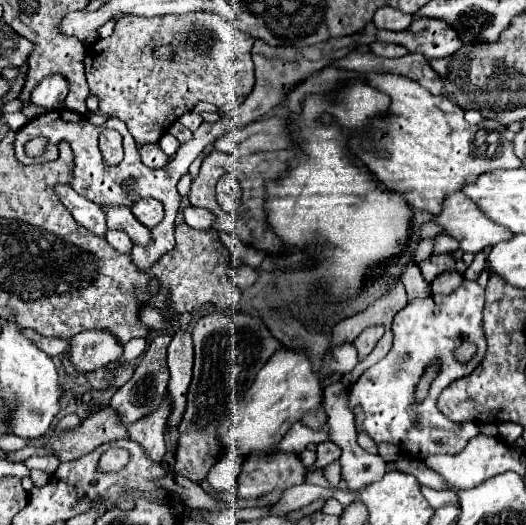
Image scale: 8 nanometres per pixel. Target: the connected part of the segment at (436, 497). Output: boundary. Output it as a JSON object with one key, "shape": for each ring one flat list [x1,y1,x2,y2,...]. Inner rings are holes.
{"shape":[[422,486,422,494,426,496,426,500,428,500,434,508,440,508,442,504,448,504,448,502,458,504,456,494,452,494,452,492,436,492,436,490,430,490,430,488]]}

